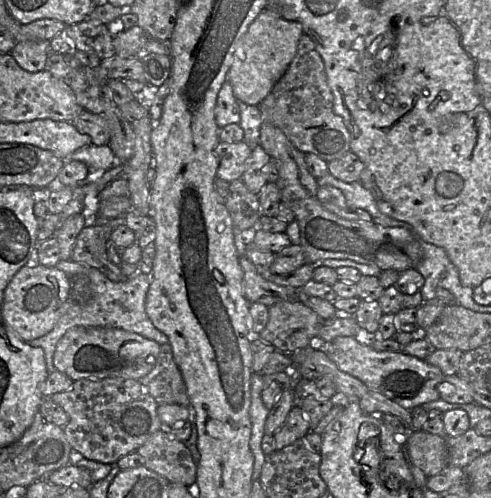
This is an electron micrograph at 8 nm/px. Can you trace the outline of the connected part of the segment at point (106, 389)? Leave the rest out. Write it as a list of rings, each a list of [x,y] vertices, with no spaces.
[[[106,378],[92,381],[81,379],[74,381],[69,390],[56,393],[50,399],[61,406],[68,415],[69,421],[63,430],[73,452],[100,463],[114,465],[125,455],[136,452],[153,433],[163,428],[157,415],[159,404],[138,380]]]

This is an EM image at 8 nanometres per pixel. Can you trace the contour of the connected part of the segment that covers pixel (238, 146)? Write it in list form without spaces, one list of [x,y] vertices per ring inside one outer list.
[[[219,141],[215,148],[216,177],[228,183],[241,179],[251,153],[252,146],[244,141],[235,143]]]

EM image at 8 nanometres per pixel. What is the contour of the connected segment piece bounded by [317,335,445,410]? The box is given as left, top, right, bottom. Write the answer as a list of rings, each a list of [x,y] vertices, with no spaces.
[[[358,335],[356,337],[341,336],[335,338],[332,342],[326,342],[317,338],[317,346],[318,343],[323,344],[324,351],[328,358],[333,361],[342,372],[359,379],[372,391],[391,399],[403,408],[413,410],[422,406],[424,403],[440,399],[438,385],[445,376],[439,368],[430,365],[426,360],[418,359],[417,357],[408,355],[402,351],[376,351],[367,341],[365,335]]]

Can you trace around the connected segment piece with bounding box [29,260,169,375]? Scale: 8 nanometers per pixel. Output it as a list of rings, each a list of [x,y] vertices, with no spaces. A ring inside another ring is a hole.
[[[60,260],[55,268],[63,271],[70,278],[79,275],[86,276],[89,280],[91,299],[85,304],[79,304],[70,297],[64,305],[64,313],[57,321],[54,328],[46,335],[29,342],[32,347],[40,347],[44,350],[48,375],[56,370],[53,357],[57,343],[68,330],[75,327],[118,328],[153,340],[160,346],[169,343],[168,337],[153,325],[145,310],[146,295],[150,285],[149,274],[138,271],[133,276],[126,277],[124,281],[113,282],[96,268],[81,265],[71,260]]]

